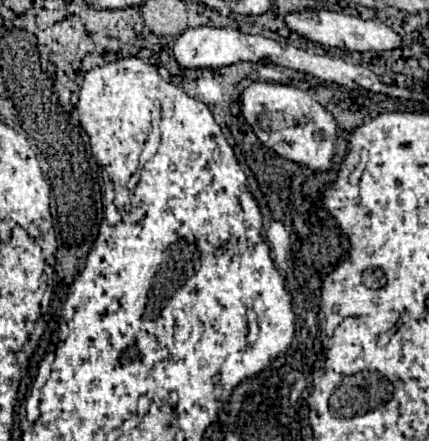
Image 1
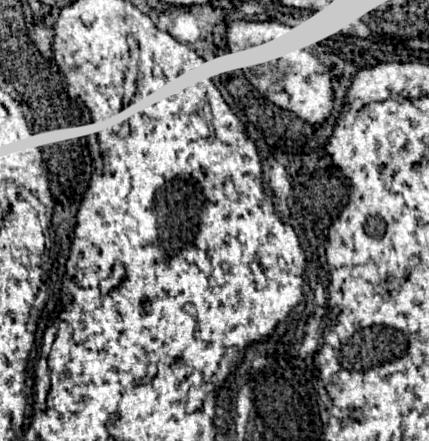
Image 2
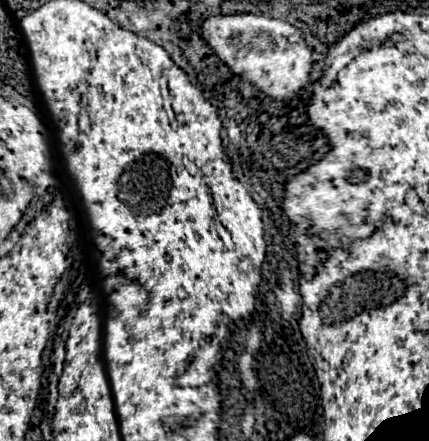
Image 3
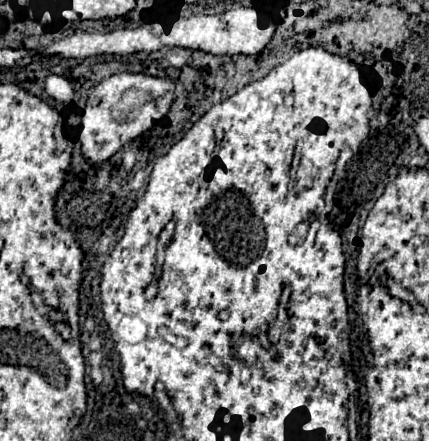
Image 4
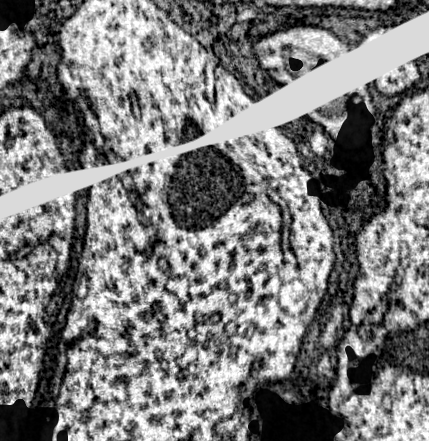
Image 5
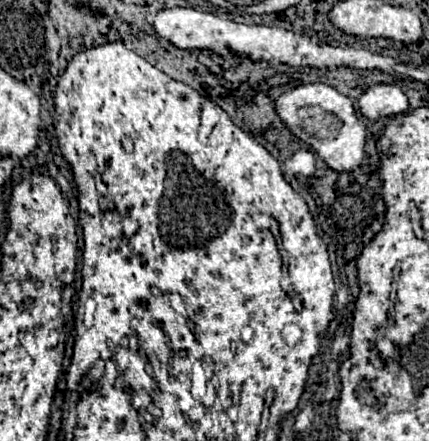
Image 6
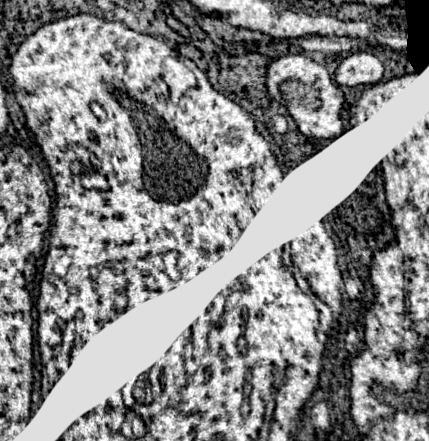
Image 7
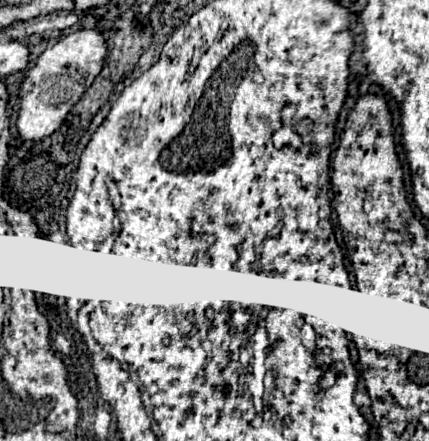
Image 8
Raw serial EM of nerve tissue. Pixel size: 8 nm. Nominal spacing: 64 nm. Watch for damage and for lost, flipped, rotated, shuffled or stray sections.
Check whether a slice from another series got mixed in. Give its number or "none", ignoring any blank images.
none

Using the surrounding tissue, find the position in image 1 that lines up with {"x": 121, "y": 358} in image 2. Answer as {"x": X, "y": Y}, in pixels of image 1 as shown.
{"x": 114, "y": 393}

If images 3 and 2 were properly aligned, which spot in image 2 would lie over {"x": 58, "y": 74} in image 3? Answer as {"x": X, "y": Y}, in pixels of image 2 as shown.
{"x": 99, "y": 65}

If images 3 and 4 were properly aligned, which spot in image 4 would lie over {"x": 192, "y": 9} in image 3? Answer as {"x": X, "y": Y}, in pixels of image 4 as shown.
{"x": 194, "y": 68}

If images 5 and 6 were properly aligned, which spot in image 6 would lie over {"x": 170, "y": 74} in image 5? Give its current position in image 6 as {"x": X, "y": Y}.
{"x": 162, "y": 124}

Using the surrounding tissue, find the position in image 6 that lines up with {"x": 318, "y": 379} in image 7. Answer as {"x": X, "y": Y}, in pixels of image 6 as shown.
{"x": 310, "y": 389}

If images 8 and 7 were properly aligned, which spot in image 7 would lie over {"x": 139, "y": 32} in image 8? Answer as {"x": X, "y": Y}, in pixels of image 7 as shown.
{"x": 241, "y": 64}

